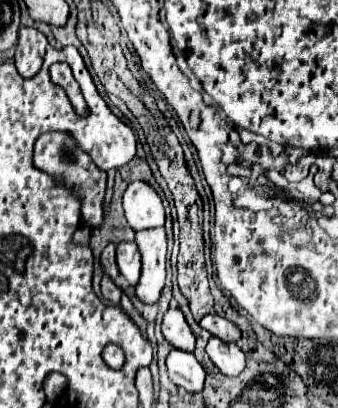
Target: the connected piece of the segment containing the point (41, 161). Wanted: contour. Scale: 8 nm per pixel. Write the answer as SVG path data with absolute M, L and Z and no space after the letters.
M60 132L42 134L34 144L34 166L48 176L52 176L58 184L66 186L82 204L82 222L88 226L98 226L102 222L102 202L104 202L104 190L106 190L106 172L98 170L92 162L92 158L80 150L74 138Z

